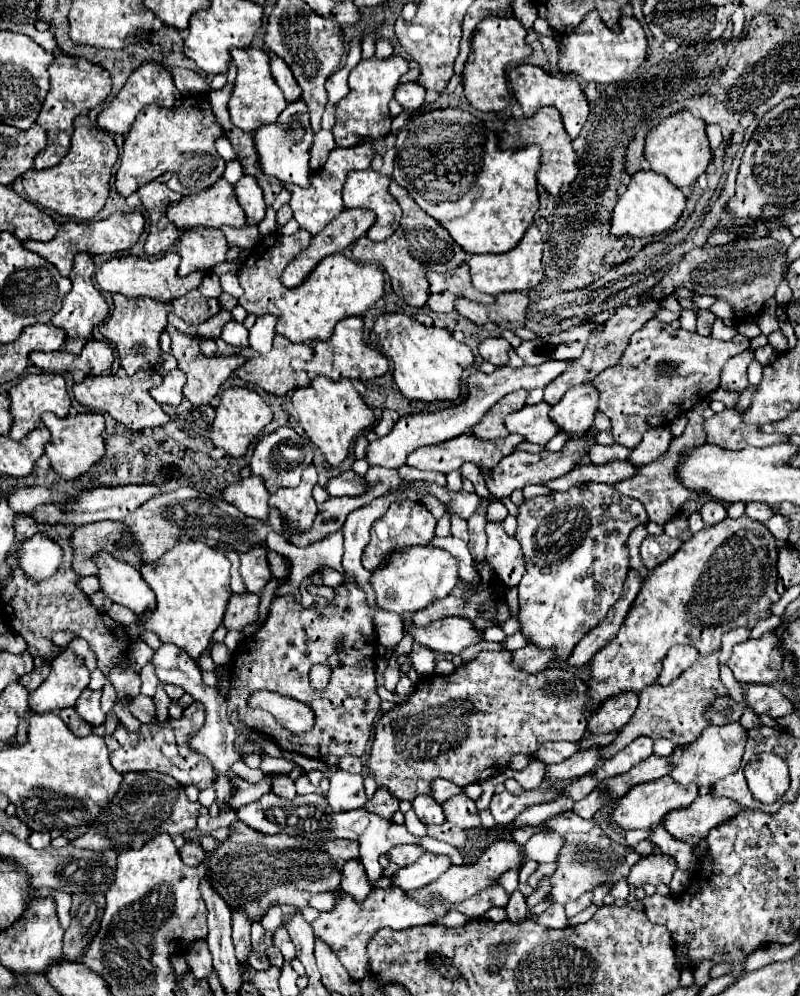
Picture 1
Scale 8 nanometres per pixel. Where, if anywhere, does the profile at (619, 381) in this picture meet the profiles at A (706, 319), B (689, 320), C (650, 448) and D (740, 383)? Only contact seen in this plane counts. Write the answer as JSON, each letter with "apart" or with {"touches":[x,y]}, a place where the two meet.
{"A":{"touches":[702,335]},"B":{"touches":[688,330]},"C":{"touches":[646,431]},"D":{"touches":[726,363]}}

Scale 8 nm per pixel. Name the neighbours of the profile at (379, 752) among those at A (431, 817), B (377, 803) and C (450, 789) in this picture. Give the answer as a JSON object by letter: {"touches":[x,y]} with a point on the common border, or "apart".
{"A":{"touches":[420,794]},"B":{"touches":[385,789]},"C":{"touches":[445,779]}}

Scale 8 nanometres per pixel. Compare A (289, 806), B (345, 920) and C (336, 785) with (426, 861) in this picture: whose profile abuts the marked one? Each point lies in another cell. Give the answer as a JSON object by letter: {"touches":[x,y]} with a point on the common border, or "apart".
{"A":{"touches":[441,855]},"B":{"touches":[399,888]},"C":"apart"}

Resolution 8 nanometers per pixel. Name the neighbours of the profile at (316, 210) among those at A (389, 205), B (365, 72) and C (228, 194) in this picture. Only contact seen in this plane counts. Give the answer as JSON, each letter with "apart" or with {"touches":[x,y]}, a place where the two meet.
{"A":{"touches":[345,181]},"B":{"touches":[352,145]},"C":"apart"}

